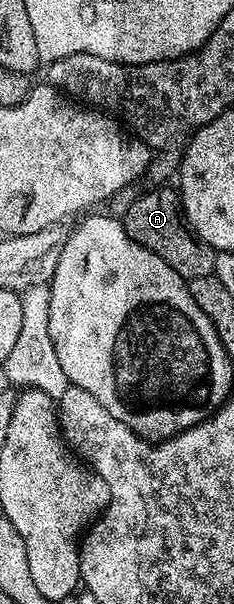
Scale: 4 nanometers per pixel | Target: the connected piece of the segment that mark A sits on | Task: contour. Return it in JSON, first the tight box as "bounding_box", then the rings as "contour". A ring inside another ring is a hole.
{"bounding_box":[121,185,216,281],"contour":[[[158,185],[150,189],[154,191],[143,190],[138,198],[128,205],[128,213],[121,216],[124,229],[128,237],[136,241],[136,245],[144,245],[144,249],[152,249],[152,253],[156,253],[160,261],[168,261],[168,265],[172,265],[172,269],[176,269],[182,279],[189,281],[196,277],[213,275],[216,252],[190,230],[182,210],[179,192],[171,187]]]}

